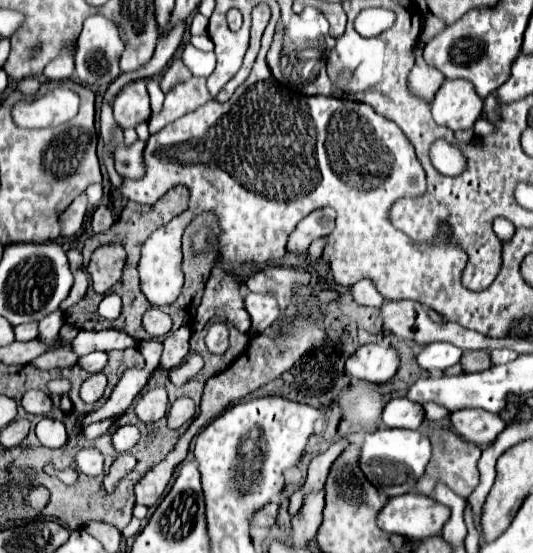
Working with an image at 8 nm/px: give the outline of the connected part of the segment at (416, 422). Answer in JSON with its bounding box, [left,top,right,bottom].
[383,398,425,428]

